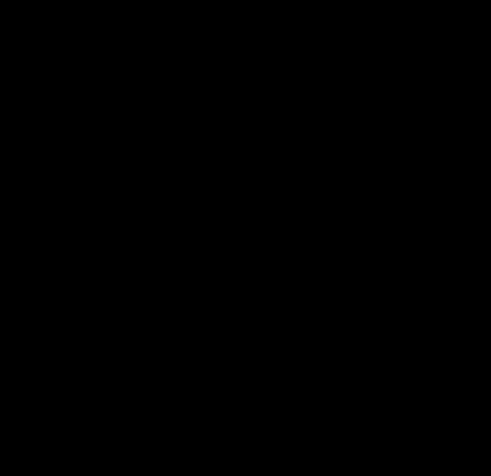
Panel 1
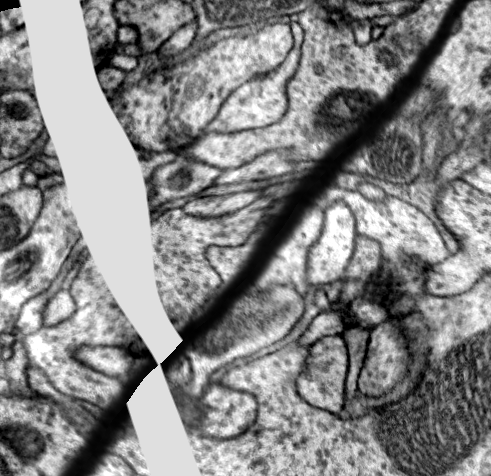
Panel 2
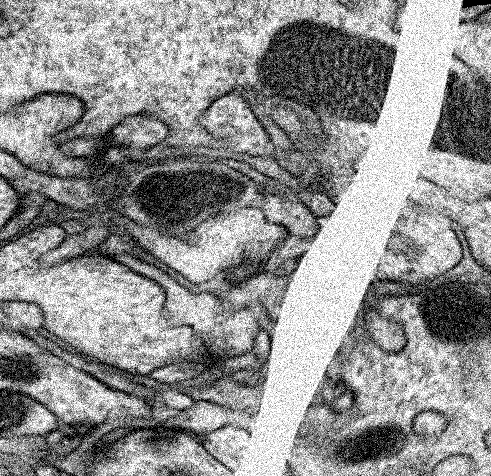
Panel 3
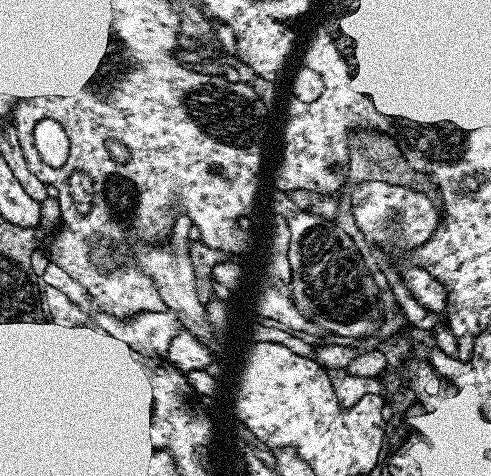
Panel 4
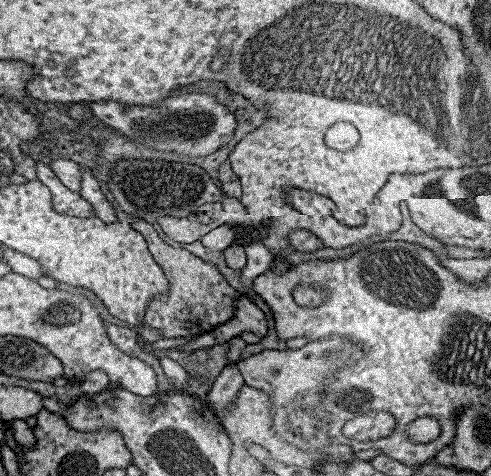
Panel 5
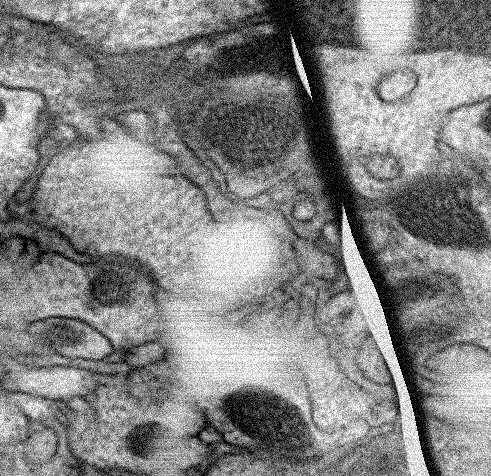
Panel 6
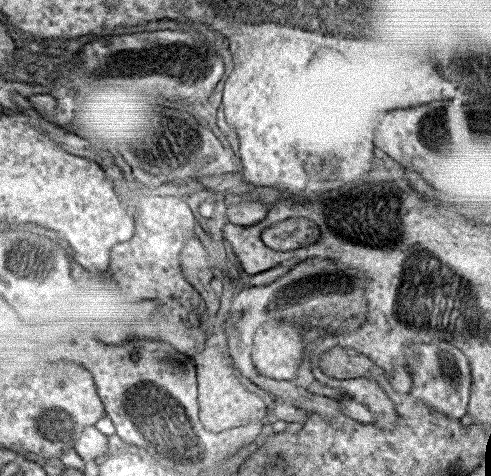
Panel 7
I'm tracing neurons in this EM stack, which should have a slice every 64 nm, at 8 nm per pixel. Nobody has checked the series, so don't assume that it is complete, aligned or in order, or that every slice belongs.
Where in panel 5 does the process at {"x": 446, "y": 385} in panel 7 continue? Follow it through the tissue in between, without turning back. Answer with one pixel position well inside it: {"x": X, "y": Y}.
{"x": 480, "y": 435}

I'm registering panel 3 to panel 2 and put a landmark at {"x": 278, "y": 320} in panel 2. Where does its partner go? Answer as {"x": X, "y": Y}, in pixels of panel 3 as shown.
{"x": 224, "y": 177}

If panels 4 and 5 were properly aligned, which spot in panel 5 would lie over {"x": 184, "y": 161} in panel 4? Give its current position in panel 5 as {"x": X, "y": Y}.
{"x": 363, "y": 333}

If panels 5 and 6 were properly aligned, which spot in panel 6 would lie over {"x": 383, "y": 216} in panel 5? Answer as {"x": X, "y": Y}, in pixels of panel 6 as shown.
{"x": 422, "y": 162}

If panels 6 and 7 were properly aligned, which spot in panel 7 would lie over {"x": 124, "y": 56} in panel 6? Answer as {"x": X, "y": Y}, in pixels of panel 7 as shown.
{"x": 34, "y": 43}

